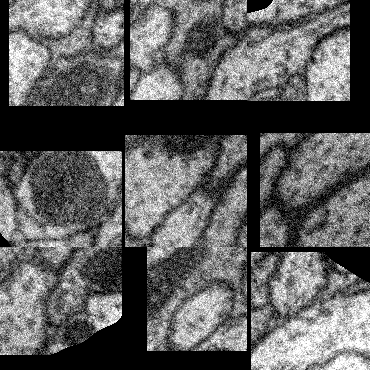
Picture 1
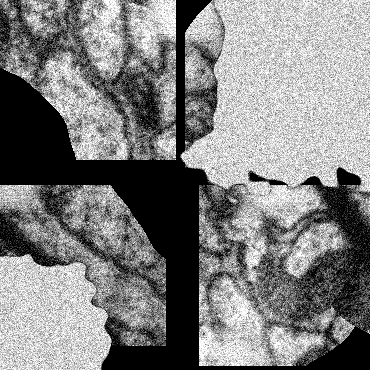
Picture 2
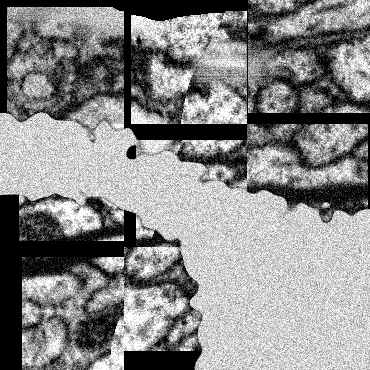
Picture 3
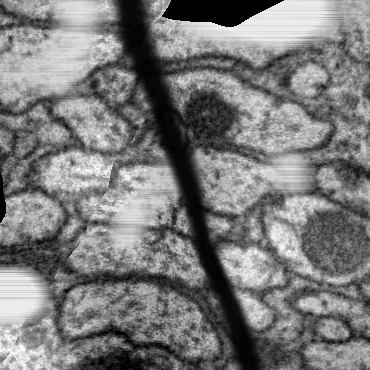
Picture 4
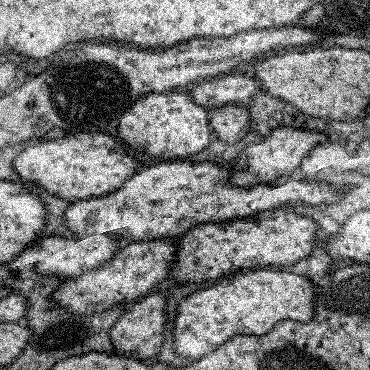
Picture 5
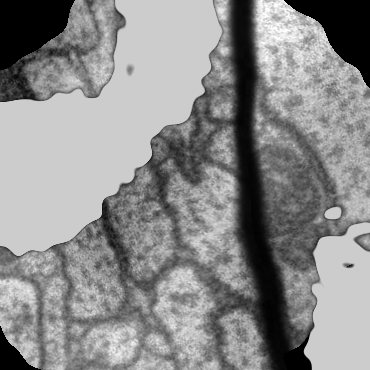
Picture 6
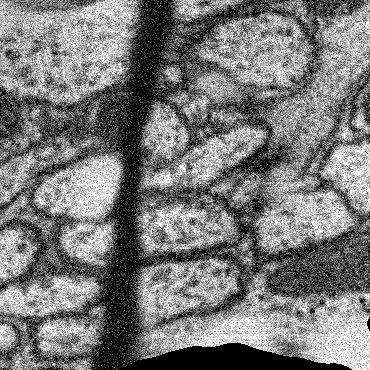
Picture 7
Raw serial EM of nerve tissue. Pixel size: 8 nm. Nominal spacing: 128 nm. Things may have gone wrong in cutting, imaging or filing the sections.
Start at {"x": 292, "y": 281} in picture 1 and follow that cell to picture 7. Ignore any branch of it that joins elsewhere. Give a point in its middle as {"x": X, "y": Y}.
{"x": 205, "y": 161}

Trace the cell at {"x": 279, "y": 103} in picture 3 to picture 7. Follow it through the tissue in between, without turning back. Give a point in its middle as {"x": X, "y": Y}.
{"x": 196, "y": 107}

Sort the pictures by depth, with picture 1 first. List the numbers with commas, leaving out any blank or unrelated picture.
1, 2, 3, 4, 5, 6, 7

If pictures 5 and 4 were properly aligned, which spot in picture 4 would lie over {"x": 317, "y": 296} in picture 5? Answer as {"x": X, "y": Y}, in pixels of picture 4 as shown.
{"x": 74, "y": 311}

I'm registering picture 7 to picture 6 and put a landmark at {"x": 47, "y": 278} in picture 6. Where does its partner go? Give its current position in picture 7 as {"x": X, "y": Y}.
{"x": 154, "y": 339}

